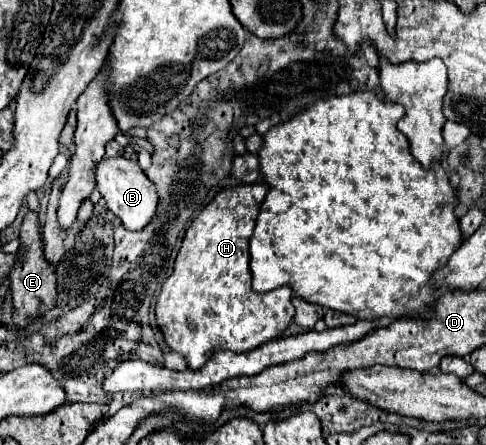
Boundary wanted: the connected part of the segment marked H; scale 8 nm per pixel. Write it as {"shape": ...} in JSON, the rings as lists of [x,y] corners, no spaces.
{"shape":[[[234,186],[222,190],[186,230],[182,248],[176,256],[174,272],[164,282],[154,312],[156,312],[156,326],[162,330],[166,346],[184,356],[188,370],[200,370],[216,350],[250,352],[278,338],[294,318],[292,290],[288,286],[276,288],[266,294],[252,292],[252,274],[248,268],[250,262],[248,242],[256,218],[258,218],[258,202],[254,200],[252,186]]]}

